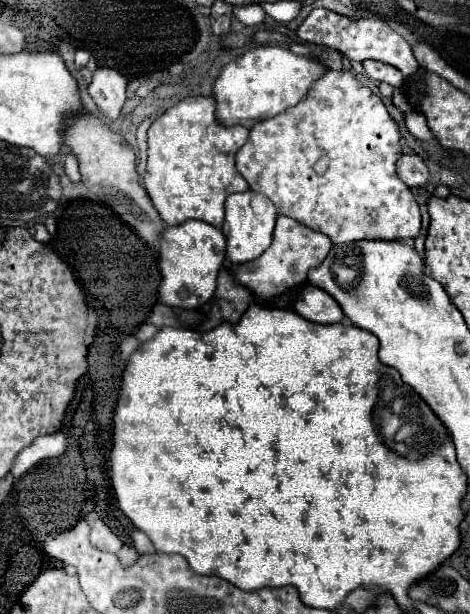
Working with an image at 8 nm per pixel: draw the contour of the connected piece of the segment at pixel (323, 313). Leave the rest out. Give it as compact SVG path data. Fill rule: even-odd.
M307 285L295 301L295 311L313 323L341 323L343 311L327 291Z

